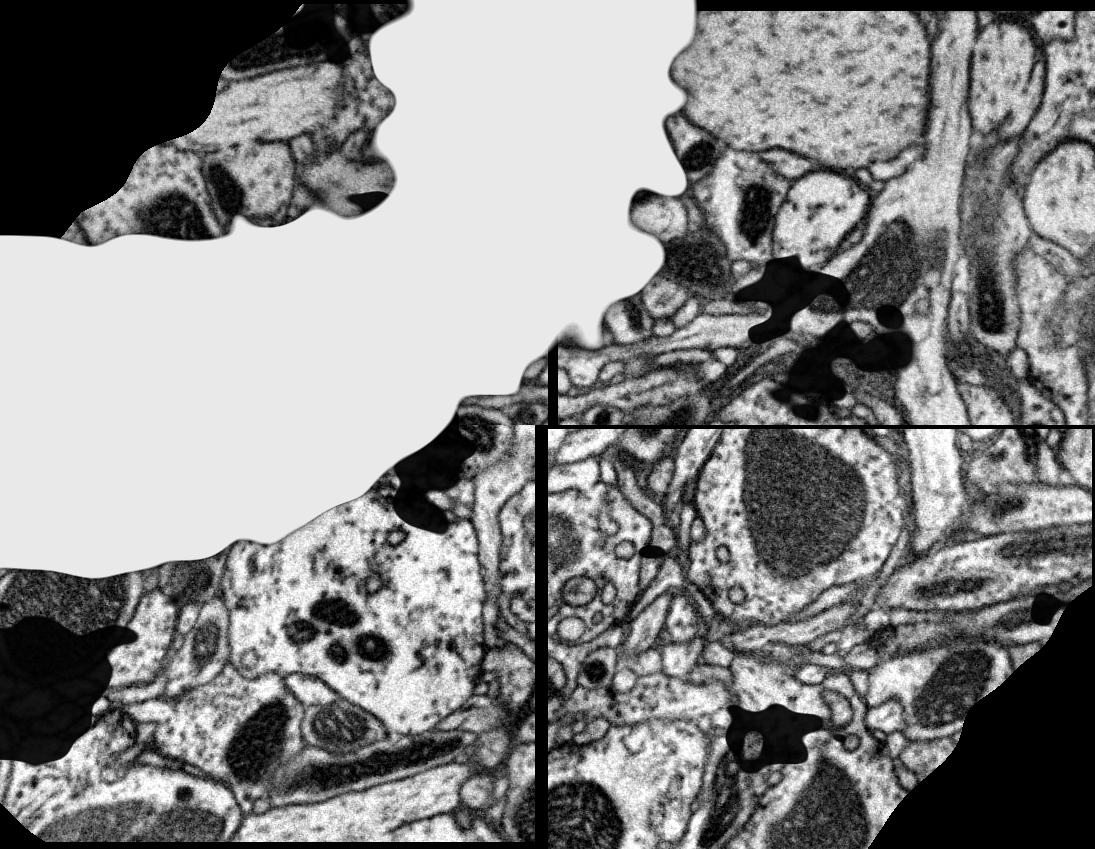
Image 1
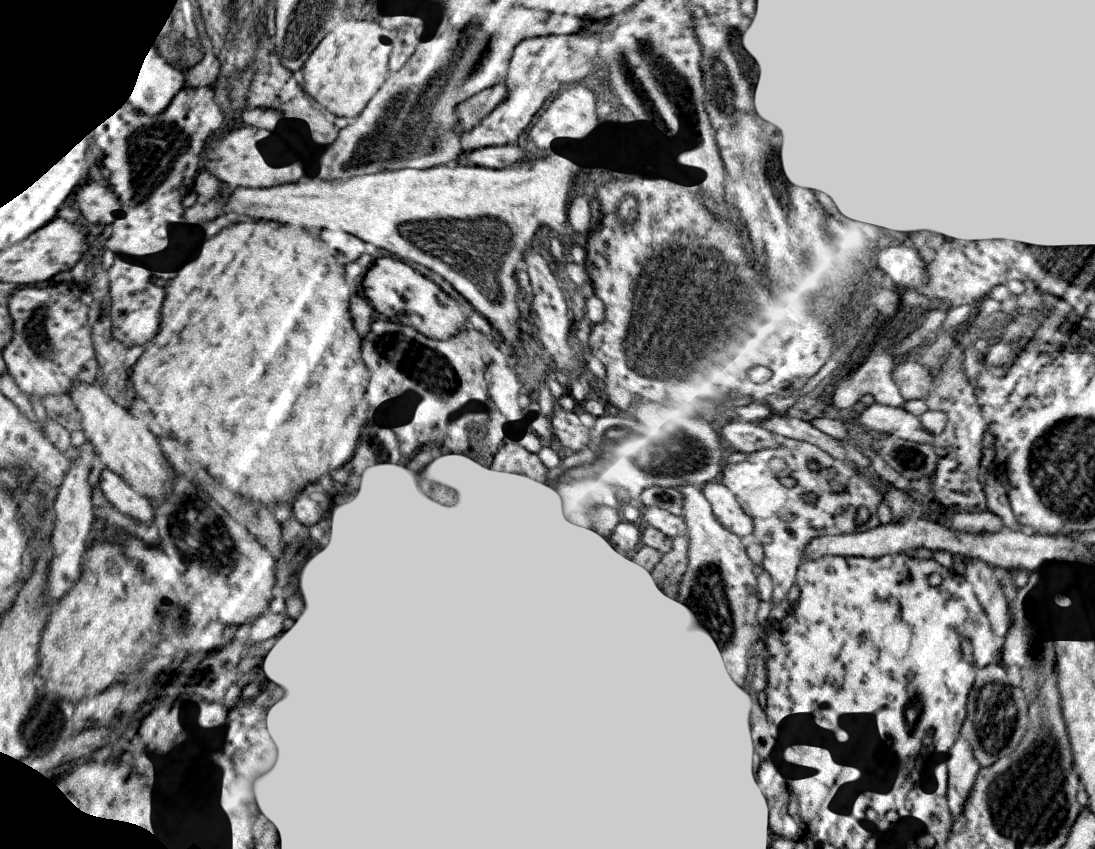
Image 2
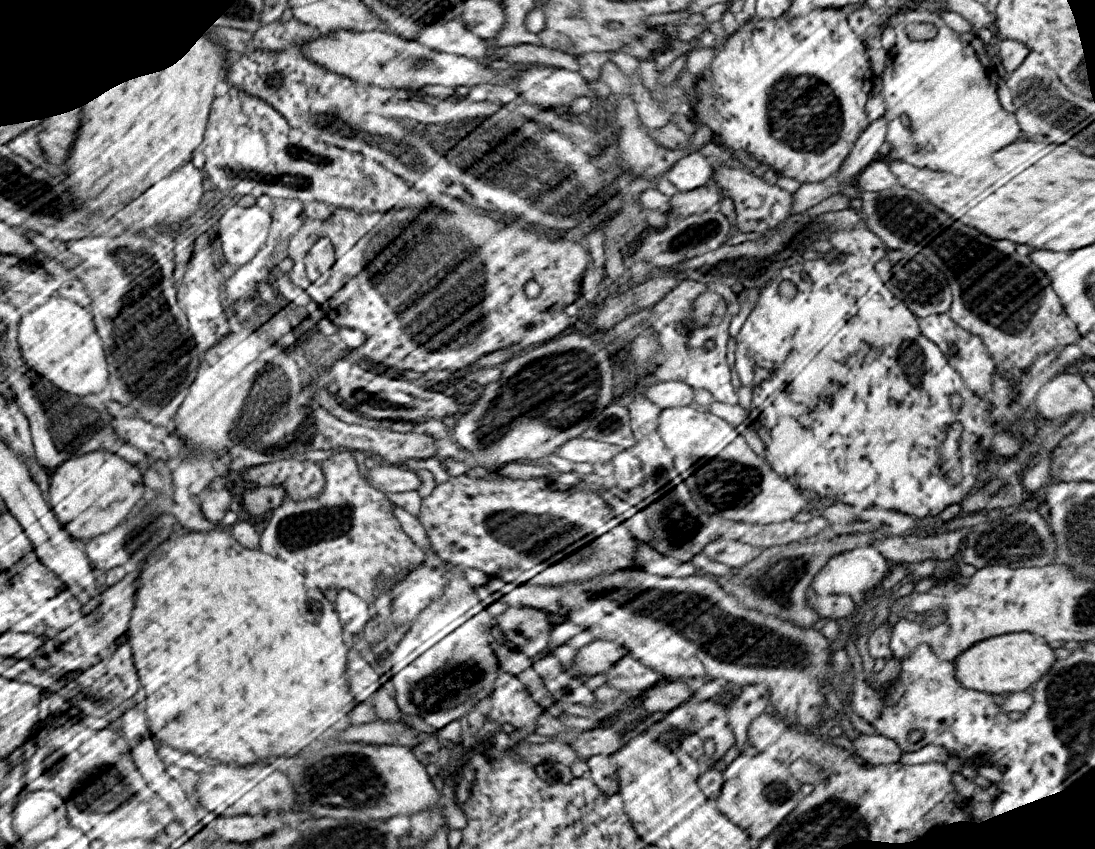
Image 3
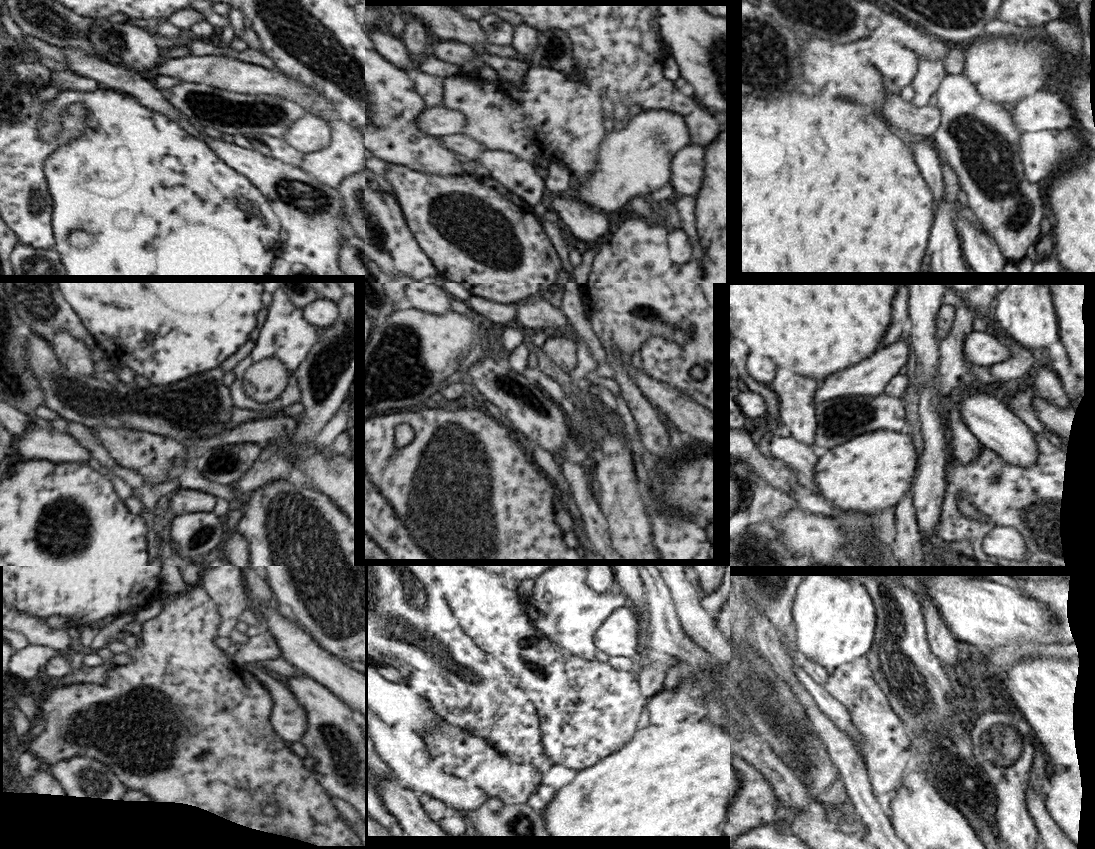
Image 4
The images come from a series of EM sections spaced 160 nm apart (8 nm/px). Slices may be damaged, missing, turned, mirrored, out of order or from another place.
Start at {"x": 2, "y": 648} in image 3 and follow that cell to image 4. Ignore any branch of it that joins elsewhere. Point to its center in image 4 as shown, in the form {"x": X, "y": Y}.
{"x": 981, "y": 349}

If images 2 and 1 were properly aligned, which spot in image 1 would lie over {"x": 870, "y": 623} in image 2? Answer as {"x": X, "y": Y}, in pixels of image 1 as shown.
{"x": 425, "y": 599}

